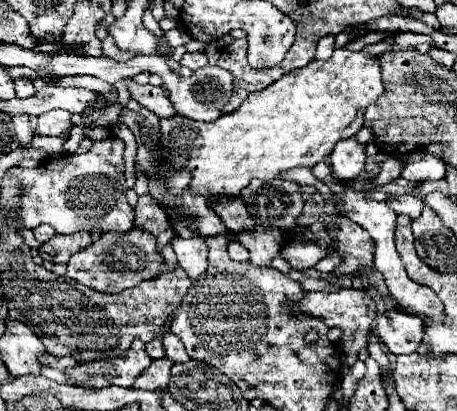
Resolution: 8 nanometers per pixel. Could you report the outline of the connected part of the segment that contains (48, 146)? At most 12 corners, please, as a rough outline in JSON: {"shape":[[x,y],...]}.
{"shape":[[70,126],[58,138],[34,138],[32,148],[44,148],[50,156],[62,154]]}

